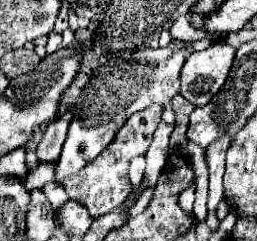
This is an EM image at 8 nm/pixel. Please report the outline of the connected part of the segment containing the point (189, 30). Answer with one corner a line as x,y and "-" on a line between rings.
180,16
171,27
170,34
173,39
194,42
203,39
206,31
194,29
185,16

